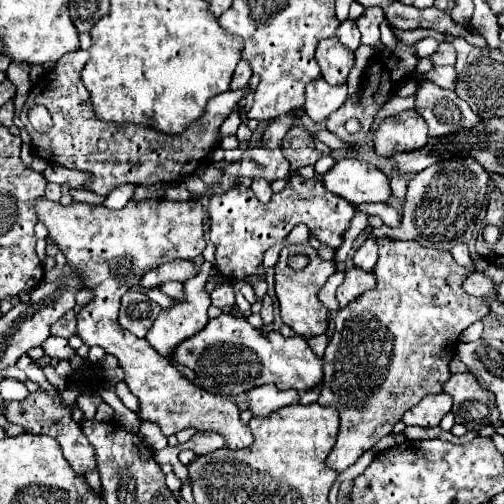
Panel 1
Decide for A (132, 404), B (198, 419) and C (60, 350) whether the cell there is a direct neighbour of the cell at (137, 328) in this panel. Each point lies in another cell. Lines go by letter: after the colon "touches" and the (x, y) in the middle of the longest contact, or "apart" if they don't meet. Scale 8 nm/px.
A: apart
B: touches (118, 316)
C: apart

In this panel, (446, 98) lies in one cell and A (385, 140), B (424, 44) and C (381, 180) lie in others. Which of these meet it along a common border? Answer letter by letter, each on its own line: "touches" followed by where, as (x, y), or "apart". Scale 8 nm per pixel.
A: touches (424, 121)
B: apart
C: apart

